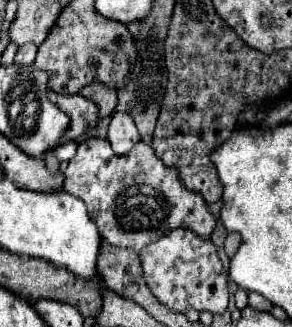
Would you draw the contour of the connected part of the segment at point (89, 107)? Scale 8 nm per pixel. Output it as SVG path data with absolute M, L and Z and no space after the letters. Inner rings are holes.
M49 92L51 102L55 102L69 118L69 130L65 132L63 140L75 140L81 134L85 134L89 128L97 126L99 120L99 108L95 106L95 102L87 100L81 94L73 94L73 96L65 96L65 94L57 94L57 92Z

